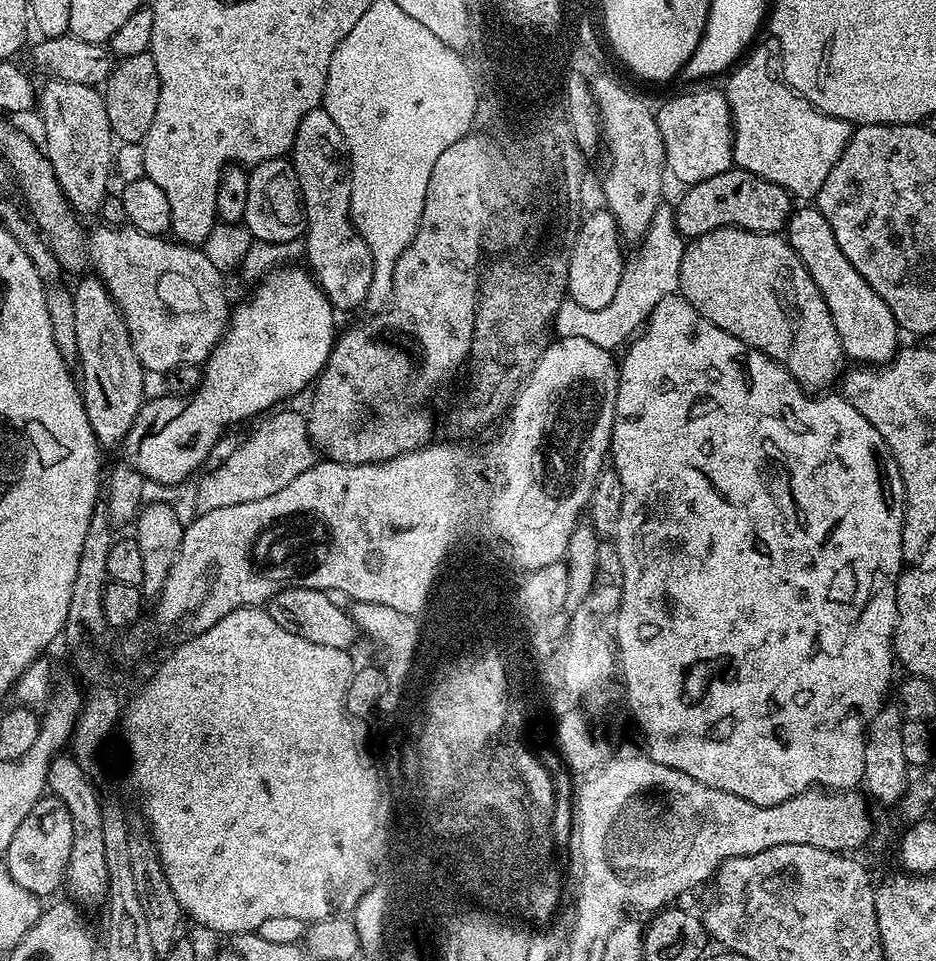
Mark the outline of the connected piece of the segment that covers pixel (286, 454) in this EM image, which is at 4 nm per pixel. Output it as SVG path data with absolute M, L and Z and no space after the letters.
M276 410L269 413L249 437L246 436L239 448L230 454L226 462L212 472L207 471L204 478L197 483L197 513L218 510L225 506L241 505L242 502L254 502L270 497L292 482L298 474L305 472L316 463L316 451L308 436L308 425L305 415L294 410Z

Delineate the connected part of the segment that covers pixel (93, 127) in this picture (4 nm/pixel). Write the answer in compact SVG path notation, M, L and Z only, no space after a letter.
M51 77L46 82L44 86L41 85L38 94L38 112L42 114L46 142L46 146L44 145L45 156L73 211L81 217L97 215L108 195L108 182L114 168L114 137L107 117L103 93L93 85L66 82L56 77Z

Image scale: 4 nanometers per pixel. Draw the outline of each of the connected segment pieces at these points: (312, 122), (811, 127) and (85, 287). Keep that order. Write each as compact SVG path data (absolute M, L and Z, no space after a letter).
M323 107L310 110L302 122L298 122L298 134L292 143L290 163L296 175L296 185L300 187L300 198L304 201L304 219L306 221L306 241L308 240L308 264L315 281L332 303L333 309L356 308L369 299L372 280L372 252L366 242L356 232L352 224L350 210L351 179L346 178L350 172L348 163L348 147L344 145L344 135L338 126L334 126L334 118L325 112Z
M755 48L731 69L727 77L726 95L732 111L732 163L750 174L758 174L758 178L766 178L766 182L782 186L797 201L811 201L818 190L822 190L822 182L826 182L830 170L834 170L834 162L842 158L842 150L846 150L854 126L848 120L839 120L818 111L814 105L806 102L806 98L793 92L783 79L776 77L775 80L768 65L767 50Z
M89 277L80 281L77 288L75 286L72 292L78 352L77 363L78 369L80 368L82 372L82 378L80 377L81 396L96 440L99 441L101 447L108 448L108 446L114 445L117 447L133 427L133 420L145 400L142 388L145 369L141 366L139 358L134 354L125 320L113 302L112 296L106 291L99 277Z

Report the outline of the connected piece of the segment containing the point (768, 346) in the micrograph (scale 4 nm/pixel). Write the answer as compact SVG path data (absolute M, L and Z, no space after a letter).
M719 228L695 237L682 254L678 292L702 318L781 364L801 388L828 390L835 380L837 383L841 379L846 357L842 342L838 342L838 330L834 330L834 318L830 318L826 298L822 298L814 278L810 278L810 270L806 270L802 258L794 254L783 235L751 232L745 228Z

